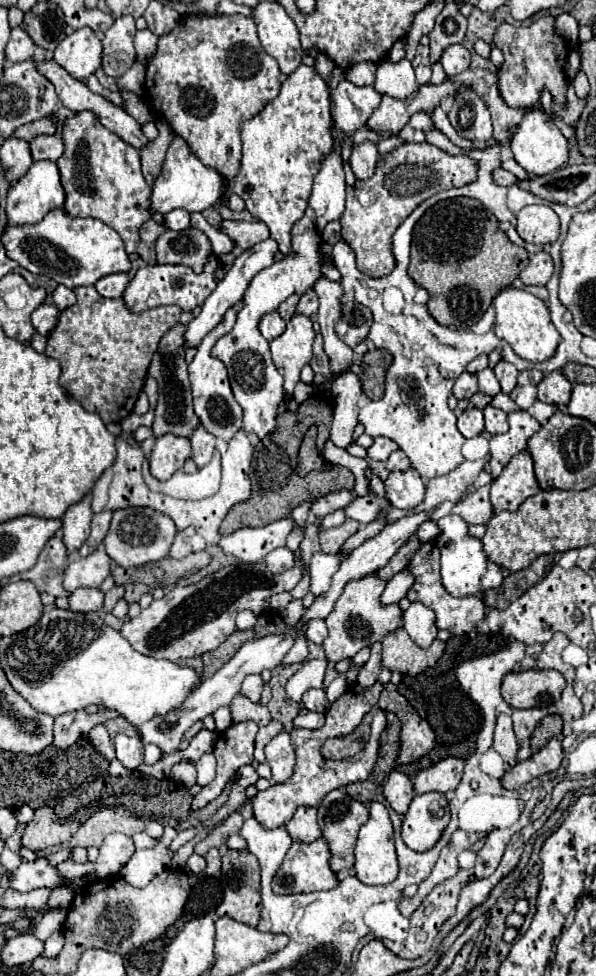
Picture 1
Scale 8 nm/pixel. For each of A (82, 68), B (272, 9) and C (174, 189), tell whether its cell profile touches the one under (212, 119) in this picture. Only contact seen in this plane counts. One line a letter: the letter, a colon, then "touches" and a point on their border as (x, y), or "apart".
A: apart
B: touches (263, 46)
C: touches (198, 157)

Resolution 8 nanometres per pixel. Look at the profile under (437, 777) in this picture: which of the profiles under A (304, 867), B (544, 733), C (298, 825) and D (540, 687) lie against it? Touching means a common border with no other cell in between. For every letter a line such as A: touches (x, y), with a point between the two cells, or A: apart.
A: apart
B: apart
C: apart
D: apart

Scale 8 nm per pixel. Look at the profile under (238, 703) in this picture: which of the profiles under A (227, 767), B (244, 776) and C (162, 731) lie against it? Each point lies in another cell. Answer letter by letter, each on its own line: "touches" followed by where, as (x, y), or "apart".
A: touches (246, 721)
B: apart
C: touches (233, 697)

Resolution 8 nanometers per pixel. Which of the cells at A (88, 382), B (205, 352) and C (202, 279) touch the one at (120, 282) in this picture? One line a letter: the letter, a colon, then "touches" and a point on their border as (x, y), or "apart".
A: touches (104, 295)
B: apart
C: touches (125, 287)

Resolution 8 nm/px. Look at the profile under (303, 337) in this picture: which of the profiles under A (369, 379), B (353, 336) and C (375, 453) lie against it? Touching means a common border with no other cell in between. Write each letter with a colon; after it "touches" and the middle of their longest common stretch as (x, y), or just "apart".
A: apart
B: apart
C: apart

